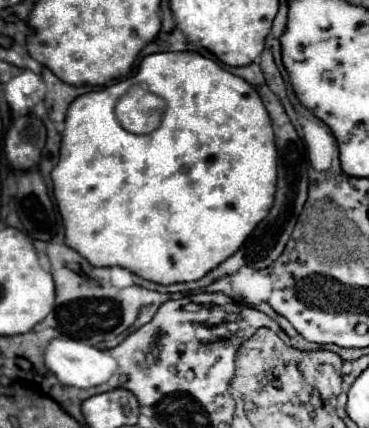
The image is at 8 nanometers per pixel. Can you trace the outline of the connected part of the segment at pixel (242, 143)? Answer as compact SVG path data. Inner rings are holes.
M160 52L160 54L150 54L150 56L142 58L136 76L116 82L112 86L106 86L102 90L92 90L88 94L78 96L78 100L74 100L74 104L70 104L64 124L66 124L66 128L64 128L62 144L60 144L60 162L52 170L54 198L58 202L58 210L64 220L66 244L70 248L74 248L80 256L84 256L92 266L120 266L120 268L126 268L126 270L138 274L144 280L152 280L158 284L192 282L192 280L202 278L212 268L216 268L228 256L232 256L244 244L248 234L268 216L268 212L272 208L274 192L276 192L276 144L274 144L272 124L270 124L263 101L258 96L258 92L246 80L230 74L218 62L204 58L196 52ZM134 84L146 86L150 92L154 92L166 100L164 122L160 124L160 128L156 128L154 132L150 132L146 136L126 132L114 116L114 106L116 106L118 98L124 96L126 90Z

